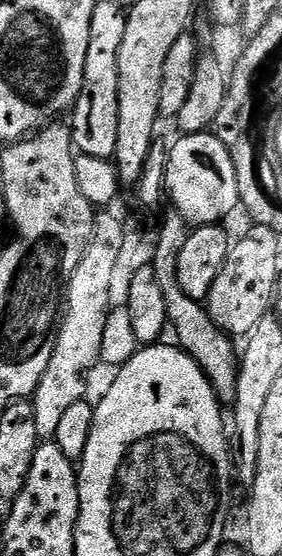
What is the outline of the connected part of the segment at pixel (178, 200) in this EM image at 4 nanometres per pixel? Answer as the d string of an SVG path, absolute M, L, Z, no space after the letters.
M209 131L183 134L169 148L167 157L165 194L170 195L169 206L177 211L187 224L214 225L229 207L237 208L238 186L230 148L225 147Z

